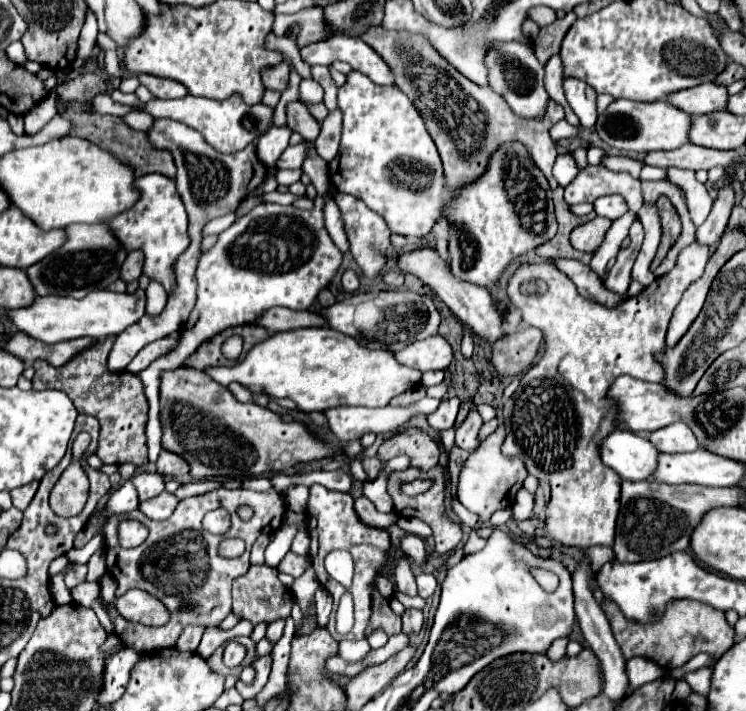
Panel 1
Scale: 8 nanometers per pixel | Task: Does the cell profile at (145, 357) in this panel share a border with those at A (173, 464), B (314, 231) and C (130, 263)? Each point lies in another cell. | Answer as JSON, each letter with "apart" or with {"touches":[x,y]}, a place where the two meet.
{"A":"apart","B":{"touches":[163,354]},"C":"apart"}

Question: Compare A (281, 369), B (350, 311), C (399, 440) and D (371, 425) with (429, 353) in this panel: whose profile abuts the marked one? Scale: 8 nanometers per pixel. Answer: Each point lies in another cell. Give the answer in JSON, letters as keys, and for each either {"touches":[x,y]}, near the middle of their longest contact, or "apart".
{"A":{"touches":[403,364]},"B":{"touches":[414,341]},"C":"apart","D":"apart"}

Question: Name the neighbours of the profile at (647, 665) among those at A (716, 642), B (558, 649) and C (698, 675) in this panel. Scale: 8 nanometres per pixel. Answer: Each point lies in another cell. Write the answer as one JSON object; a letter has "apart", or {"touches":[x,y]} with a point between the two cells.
{"A":{"touches":[648,659]},"B":"apart","C":"apart"}

